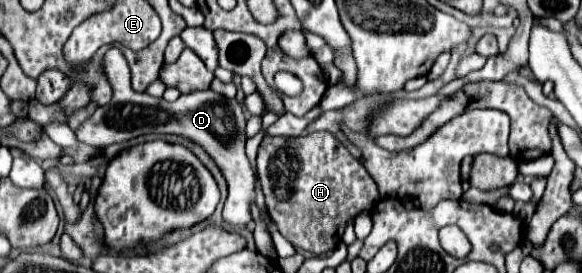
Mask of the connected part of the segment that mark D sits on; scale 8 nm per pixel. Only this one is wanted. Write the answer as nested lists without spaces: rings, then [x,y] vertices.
[[[111,48],[105,54],[105,74],[113,86],[113,100],[95,110],[95,114],[83,122],[83,126],[75,132],[83,144],[105,148],[115,142],[125,142],[143,134],[175,134],[183,136],[195,144],[199,144],[219,166],[223,172],[229,196],[223,208],[223,220],[227,224],[247,226],[251,222],[251,206],[255,204],[255,172],[245,152],[245,114],[243,104],[237,98],[225,98],[217,92],[203,90],[181,94],[175,102],[167,102],[163,98],[155,98],[149,94],[133,92],[129,86],[129,66],[119,48]]]

